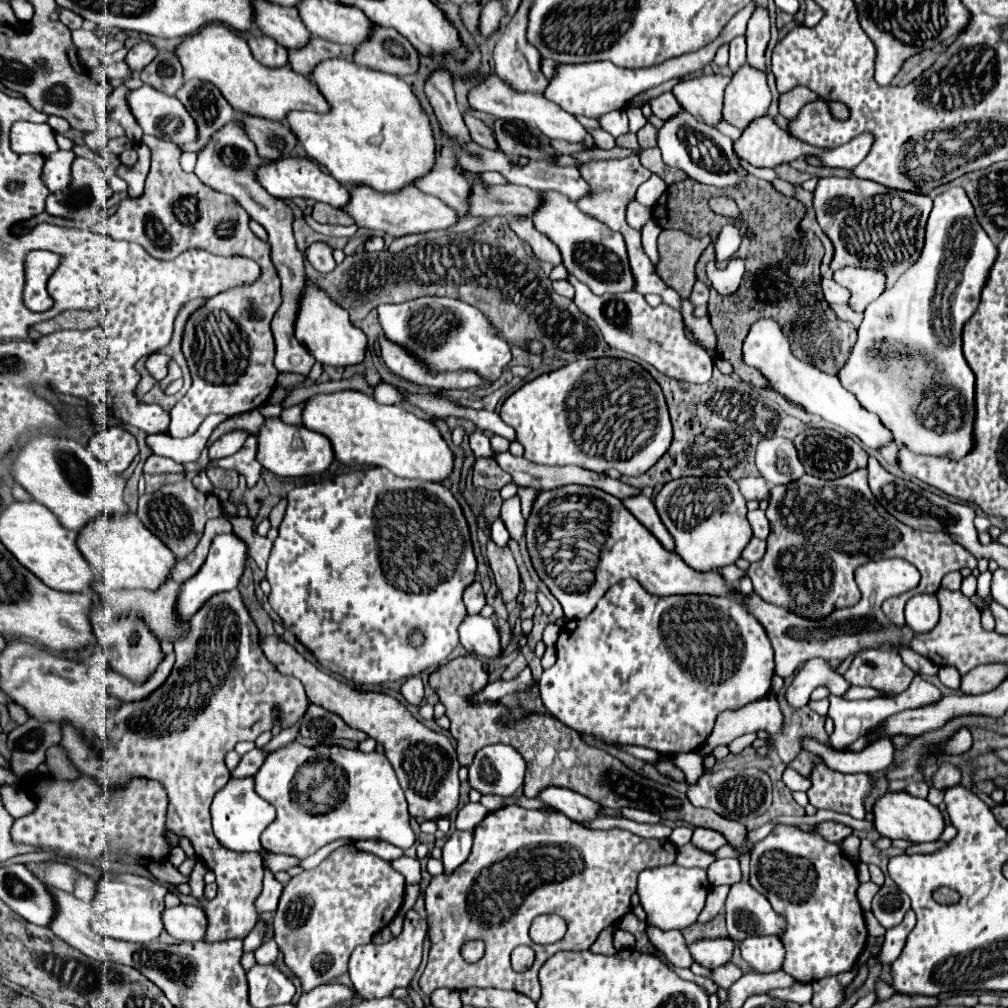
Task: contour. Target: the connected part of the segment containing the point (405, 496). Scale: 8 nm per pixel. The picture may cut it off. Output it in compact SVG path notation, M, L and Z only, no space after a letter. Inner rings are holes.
M371 468L371 470L351 472L321 484L299 486L289 492L287 500L289 500L287 514L279 526L279 536L273 542L271 556L267 562L267 580L271 584L269 604L283 620L283 626L291 630L307 650L313 652L313 656L321 666L325 666L335 674L341 674L345 680L355 684L383 684L387 680L403 680L403 678L417 676L427 668L437 666L453 652L453 648L459 644L457 624L461 624L461 618L467 616L461 600L461 592L475 580L477 560L473 556L473 546L471 546L469 528L463 510L457 504L455 496L443 484L425 482L425 480L407 480L407 478L393 476L385 468ZM413 630L421 630L425 638L423 646L419 648L411 646L409 642L409 634Z

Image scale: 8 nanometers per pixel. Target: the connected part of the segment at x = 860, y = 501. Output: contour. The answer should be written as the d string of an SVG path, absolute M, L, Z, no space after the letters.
M857 470L837 480L803 476L797 484L773 486L767 520L771 534L767 552L759 562L753 562L747 576L753 582L755 594L775 606L785 606L799 616L821 618L829 612L853 606L859 602L859 588L853 572L865 560L903 558L921 572L917 588L887 598L883 612L893 624L903 624L905 602L923 592L937 592L945 574L961 568L977 568L977 560L951 536L941 532L913 530L893 518L871 494L867 486L867 470Z

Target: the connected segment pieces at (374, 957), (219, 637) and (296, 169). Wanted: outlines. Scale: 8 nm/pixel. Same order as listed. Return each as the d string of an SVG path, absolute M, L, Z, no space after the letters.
M409 910L404 918L403 932L399 938L391 938L384 944L365 944L353 950L349 958L349 976L355 992L363 1000L375 1000L391 996L395 988L407 988L421 964L423 940L427 936L427 922L415 912Z
M239 590L213 596L189 620L187 634L175 642L175 656L177 662L169 678L147 698L139 702L121 702L115 696L105 698L107 748L103 754L85 742L71 724L63 726L61 748L81 776L95 778L109 794L135 778L153 778L167 788L167 830L187 836L197 858L217 876L217 896L203 902L209 916L205 942L243 938L259 920L255 900L263 886L263 862L261 856L229 852L217 844L211 830L209 806L213 796L229 780L225 754L237 742L255 740L259 734L271 730L275 720L279 720L281 728L291 728L303 716L307 696L299 680L281 676L265 660L259 648L259 630Z
M287 156L287 158L271 160L267 164L261 164L255 170L255 178L271 196L281 198L281 200L287 200L287 198L311 198L315 202L325 202L325 204L329 204L333 208L343 208L343 204L347 204L347 200L349 200L349 188L339 184L333 176L325 174L319 168L319 164L315 164L309 158Z

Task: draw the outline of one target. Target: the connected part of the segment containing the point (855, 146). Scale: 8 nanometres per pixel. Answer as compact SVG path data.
M863 132L849 140L847 144L835 148L835 150L821 150L799 140L799 157L808 154L815 154L821 158L825 166L839 166L839 168L855 168L871 150L875 142L875 136L869 132Z

